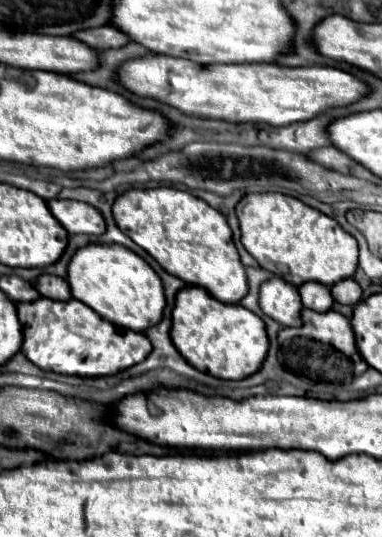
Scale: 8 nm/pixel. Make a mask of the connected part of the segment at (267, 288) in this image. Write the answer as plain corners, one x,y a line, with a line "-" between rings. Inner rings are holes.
272,277
262,283
260,297
258,297
260,309
278,321
282,327
298,327
300,323
300,295
298,287
286,283
280,277

